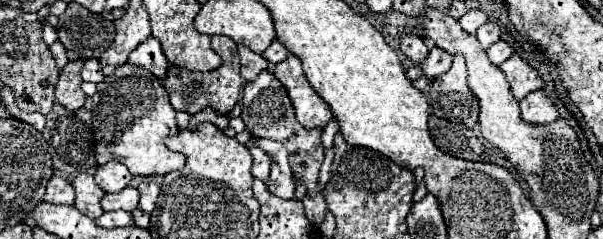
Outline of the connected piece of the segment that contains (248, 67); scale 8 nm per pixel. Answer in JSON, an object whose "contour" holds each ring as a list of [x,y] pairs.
{"contour":[[[239,46],[239,58],[241,58],[241,76],[247,82],[255,80],[257,74],[263,72],[263,70],[267,70],[267,66],[269,66],[267,60],[261,54],[255,54],[255,52],[251,52],[245,46]]]}

